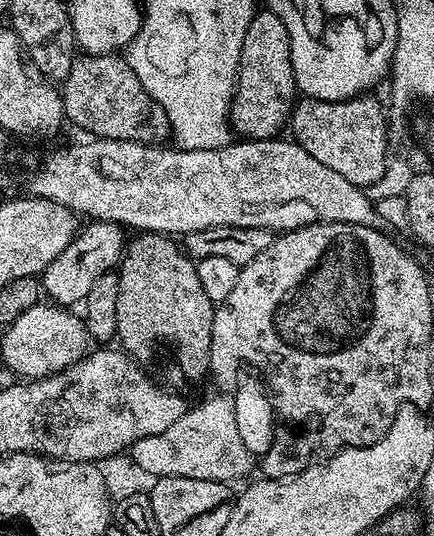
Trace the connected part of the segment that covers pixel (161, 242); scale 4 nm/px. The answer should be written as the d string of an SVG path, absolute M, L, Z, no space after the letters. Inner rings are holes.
M163 232L133 236L118 265L119 347L165 385L188 384L207 377L214 305L202 290L199 267L173 237Z

